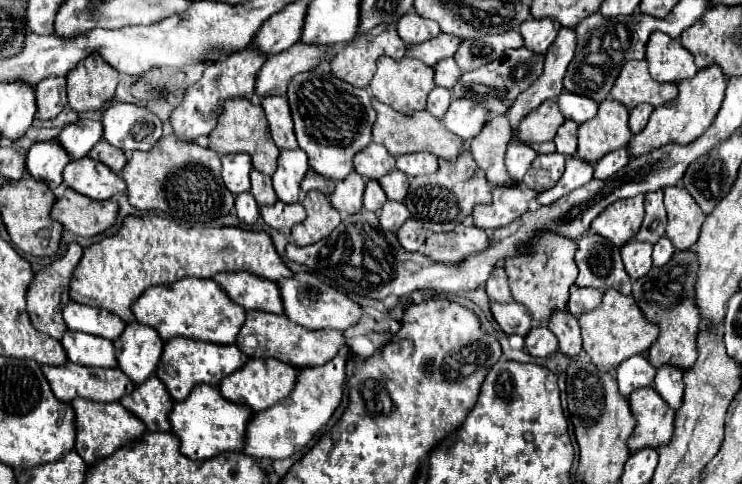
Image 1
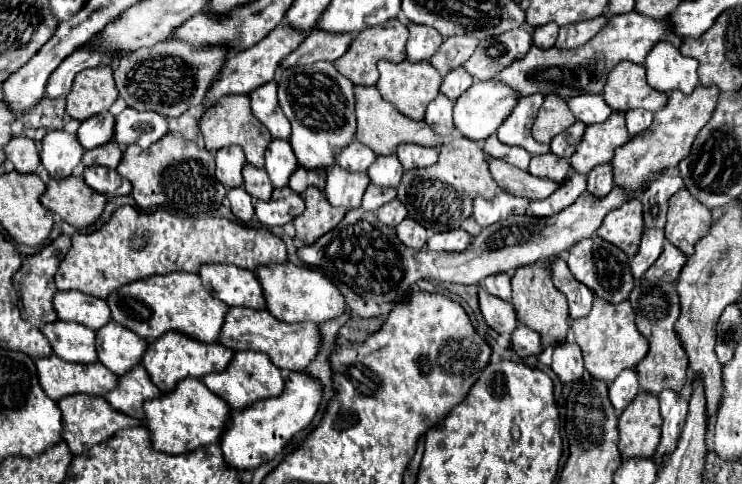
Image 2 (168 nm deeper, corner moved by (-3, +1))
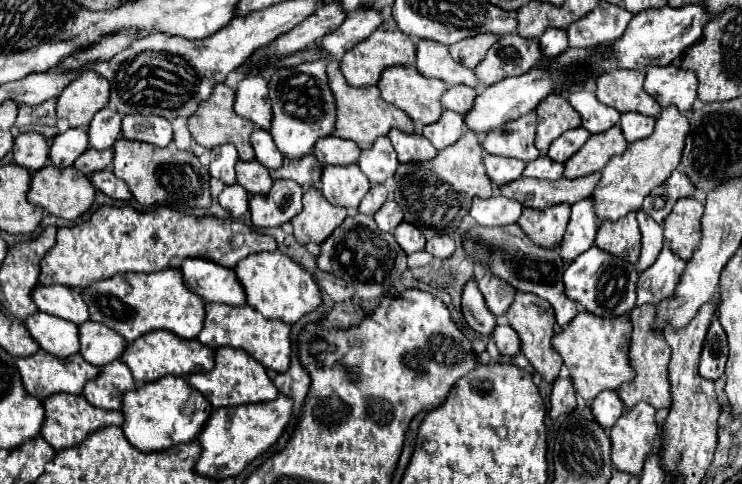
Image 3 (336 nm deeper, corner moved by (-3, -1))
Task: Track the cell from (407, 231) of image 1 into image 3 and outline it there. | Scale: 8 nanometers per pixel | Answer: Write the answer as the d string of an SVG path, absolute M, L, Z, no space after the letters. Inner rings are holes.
M400 223L394 231L394 239L398 241L398 245L406 251L406 255L422 251L426 245L426 239L422 235L422 231L418 231L418 227L414 227L412 223Z

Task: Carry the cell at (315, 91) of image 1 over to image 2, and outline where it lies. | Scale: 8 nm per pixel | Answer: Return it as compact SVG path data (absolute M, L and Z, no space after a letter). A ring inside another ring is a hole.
M314 63L294 69L284 69L278 81L278 101L292 123L290 145L306 169L330 167L336 163L336 155L350 145L356 137L356 95L354 83L342 77L332 63Z

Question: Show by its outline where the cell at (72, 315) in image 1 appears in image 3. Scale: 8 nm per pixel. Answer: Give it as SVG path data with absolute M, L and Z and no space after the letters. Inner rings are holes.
M38 285L32 291L32 299L36 307L44 313L50 313L54 317L72 321L72 323L84 323L88 321L88 307L82 301L80 293L64 287L64 285Z

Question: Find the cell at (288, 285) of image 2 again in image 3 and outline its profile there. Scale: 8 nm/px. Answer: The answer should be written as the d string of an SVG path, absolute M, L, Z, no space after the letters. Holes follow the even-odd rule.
M278 249L272 253L254 253L250 257L244 257L234 267L234 273L238 283L244 287L246 303L266 319L282 319L284 323L296 323L300 317L314 311L322 303L318 285L314 283L312 275Z

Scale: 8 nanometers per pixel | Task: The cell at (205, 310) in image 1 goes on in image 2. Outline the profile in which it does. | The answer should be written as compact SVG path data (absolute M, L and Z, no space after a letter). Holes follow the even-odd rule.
M176 271L170 275L152 275L148 279L140 279L130 283L118 293L112 293L106 303L112 309L112 317L116 323L132 329L142 335L146 341L154 341L166 331L174 329L194 337L202 343L218 343L222 325L226 321L226 313L230 307L216 299L204 285L196 273Z

